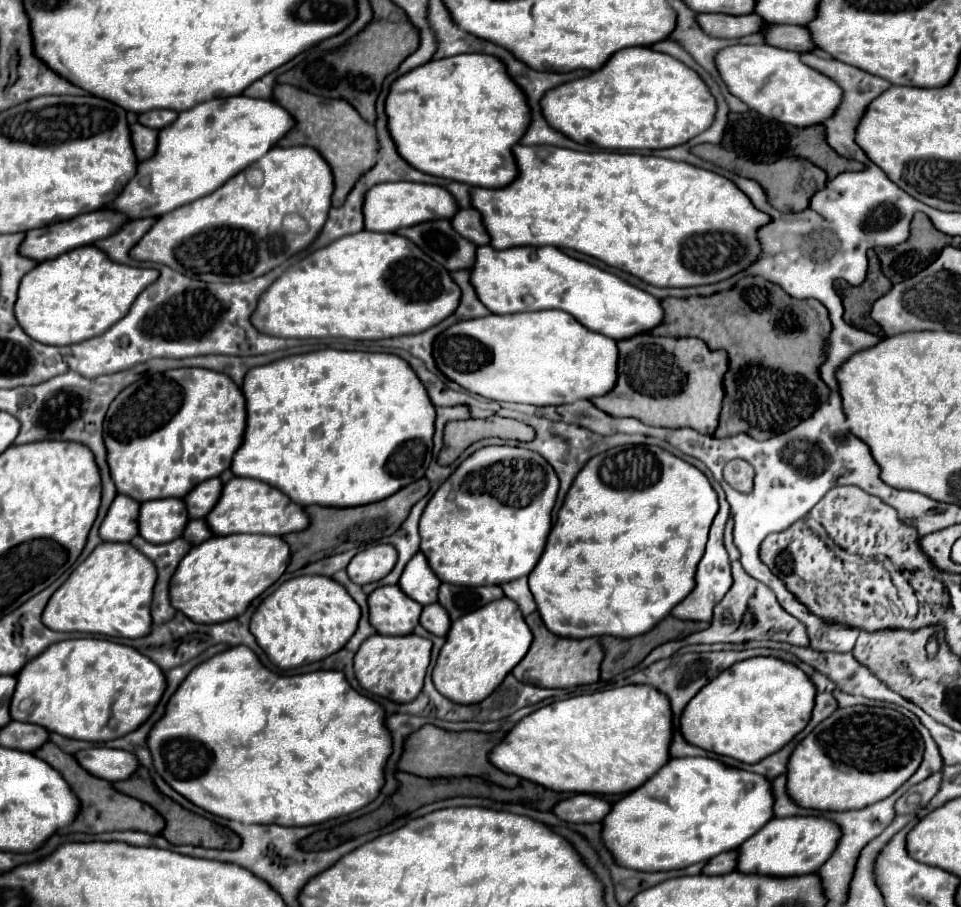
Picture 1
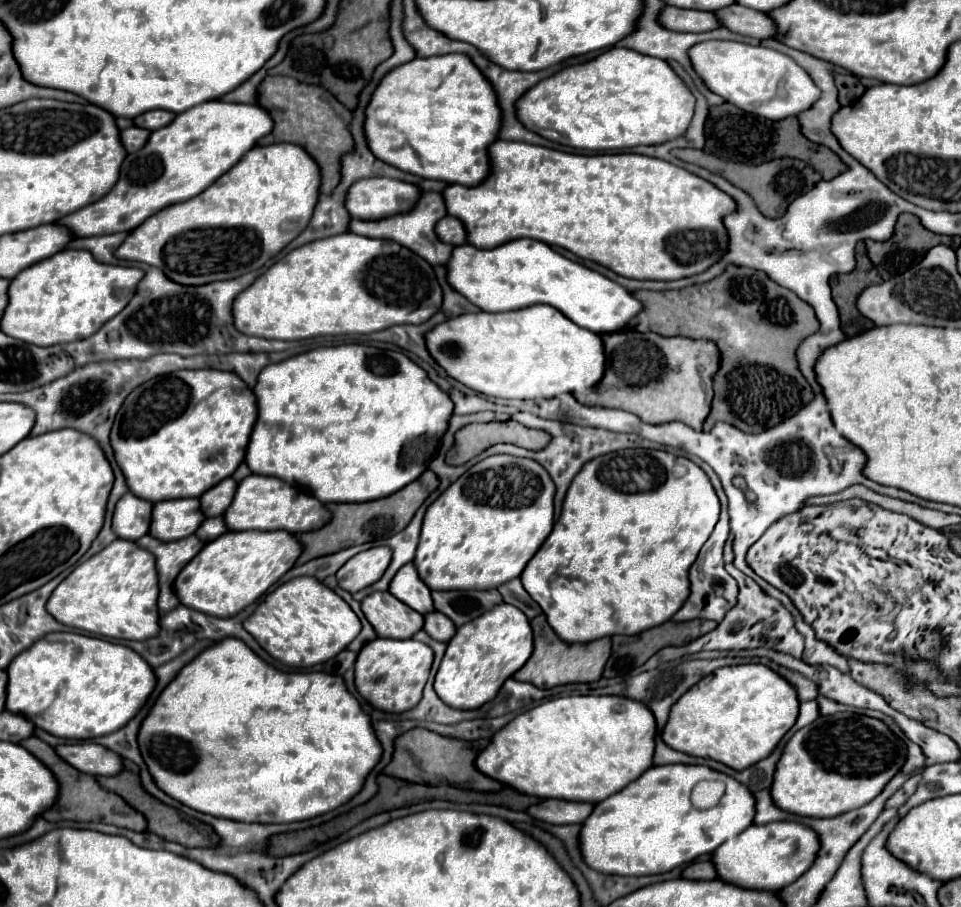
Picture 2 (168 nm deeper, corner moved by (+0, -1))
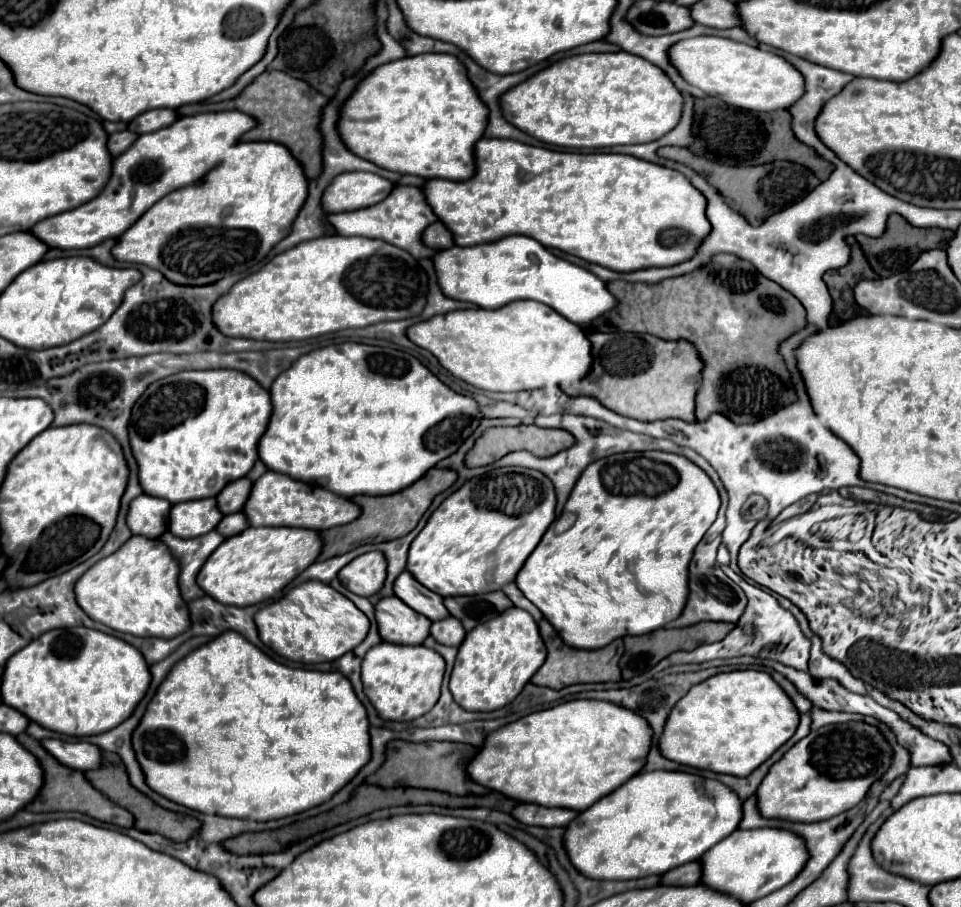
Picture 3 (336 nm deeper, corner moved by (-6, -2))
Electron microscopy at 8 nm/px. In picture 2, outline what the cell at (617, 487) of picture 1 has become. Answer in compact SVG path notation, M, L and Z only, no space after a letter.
M622 449L614 453L606 453L602 457L596 457L594 461L588 461L582 467L582 473L574 477L564 505L560 519L554 523L554 529L550 537L542 543L542 549L530 559L530 565L524 569L520 575L524 589L528 595L542 607L550 627L556 631L556 635L566 641L566 643L590 643L594 639L602 637L612 637L612 635L638 635L646 629L658 627L666 621L672 619L672 615L684 605L686 597L690 595L690 581L688 581L688 569L696 561L696 555L704 541L710 537L714 525L718 523L718 513L720 513L720 503L716 497L716 491L708 479L708 475L690 459L686 457L676 457L666 451L654 451L654 449Z

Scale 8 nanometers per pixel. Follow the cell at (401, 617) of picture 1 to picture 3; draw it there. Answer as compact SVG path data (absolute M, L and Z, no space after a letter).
M396 596L382 598L374 610L382 640L392 644L422 644L430 634L432 622L426 616L414 612Z

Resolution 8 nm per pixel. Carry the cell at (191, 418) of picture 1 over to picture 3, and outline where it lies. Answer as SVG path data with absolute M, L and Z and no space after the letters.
M238 370L178 372L156 380L138 398L132 410L128 436L132 456L138 464L138 480L146 494L172 504L198 500L204 494L218 494L228 482L242 478L258 458L258 442L272 412L270 394L248 374Z

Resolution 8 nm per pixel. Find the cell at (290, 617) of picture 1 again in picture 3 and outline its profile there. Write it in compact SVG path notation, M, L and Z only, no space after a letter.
M318 580L302 582L278 602L264 606L256 612L254 622L258 626L260 640L270 650L302 664L330 662L344 656L366 638L370 628L368 618L346 596Z

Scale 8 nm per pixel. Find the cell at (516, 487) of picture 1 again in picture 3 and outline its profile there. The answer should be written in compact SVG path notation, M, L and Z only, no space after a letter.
M504 466L504 468L496 468L490 470L482 476L476 476L472 480L468 480L460 490L456 490L454 494L450 494L428 518L426 526L422 528L422 532L416 536L416 542L412 542L412 550L408 552L408 566L406 570L412 572L412 576L416 576L428 590L440 594L440 596L474 596L474 594L484 594L484 592L494 592L500 590L504 584L514 582L516 574L520 572L520 568L524 566L526 558L534 552L534 548L538 546L538 542L542 540L542 536L546 534L546 530L550 528L550 524L556 518L556 492L554 492L554 484L550 482L550 478L544 478L542 472L532 470L532 468L522 468L522 466Z

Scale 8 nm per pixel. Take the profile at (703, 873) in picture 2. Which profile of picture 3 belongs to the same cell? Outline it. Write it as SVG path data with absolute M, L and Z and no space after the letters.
M690 862L688 866L680 866L676 870L670 870L662 876L662 884L676 884L676 886L688 886L688 884L700 884L702 882L702 866L700 862Z

